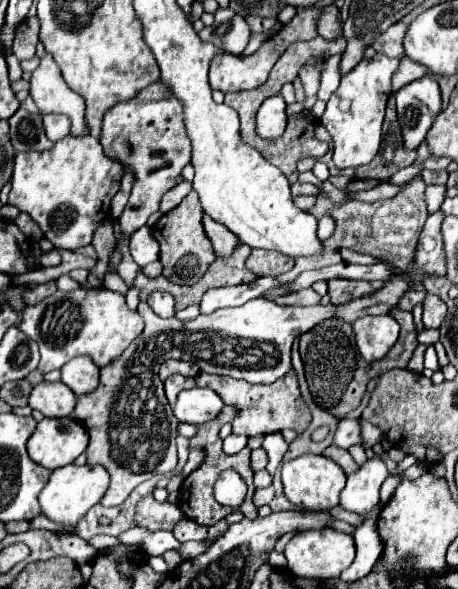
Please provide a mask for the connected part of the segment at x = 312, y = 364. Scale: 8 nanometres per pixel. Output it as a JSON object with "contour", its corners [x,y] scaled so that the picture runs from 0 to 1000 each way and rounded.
{"contour":[[[867,521],[867,548],[876,552],[867,586],[858,586],[858,593],[832,613],[819,613],[819,616],[793,613],[793,606],[775,593],[766,548],[753,548],[745,542],[705,545],[701,552],[692,552],[688,559],[679,559],[666,569],[666,579],[653,579],[653,599],[657,599],[662,620],[666,620],[666,640],[670,640],[675,660],[683,667],[683,677],[705,694],[727,701],[736,711],[749,711],[762,698],[784,691],[797,657],[810,643],[828,640],[832,633],[841,633],[849,626],[884,626],[889,623],[906,589],[915,586],[902,535],[893,528],[876,528]]]}

